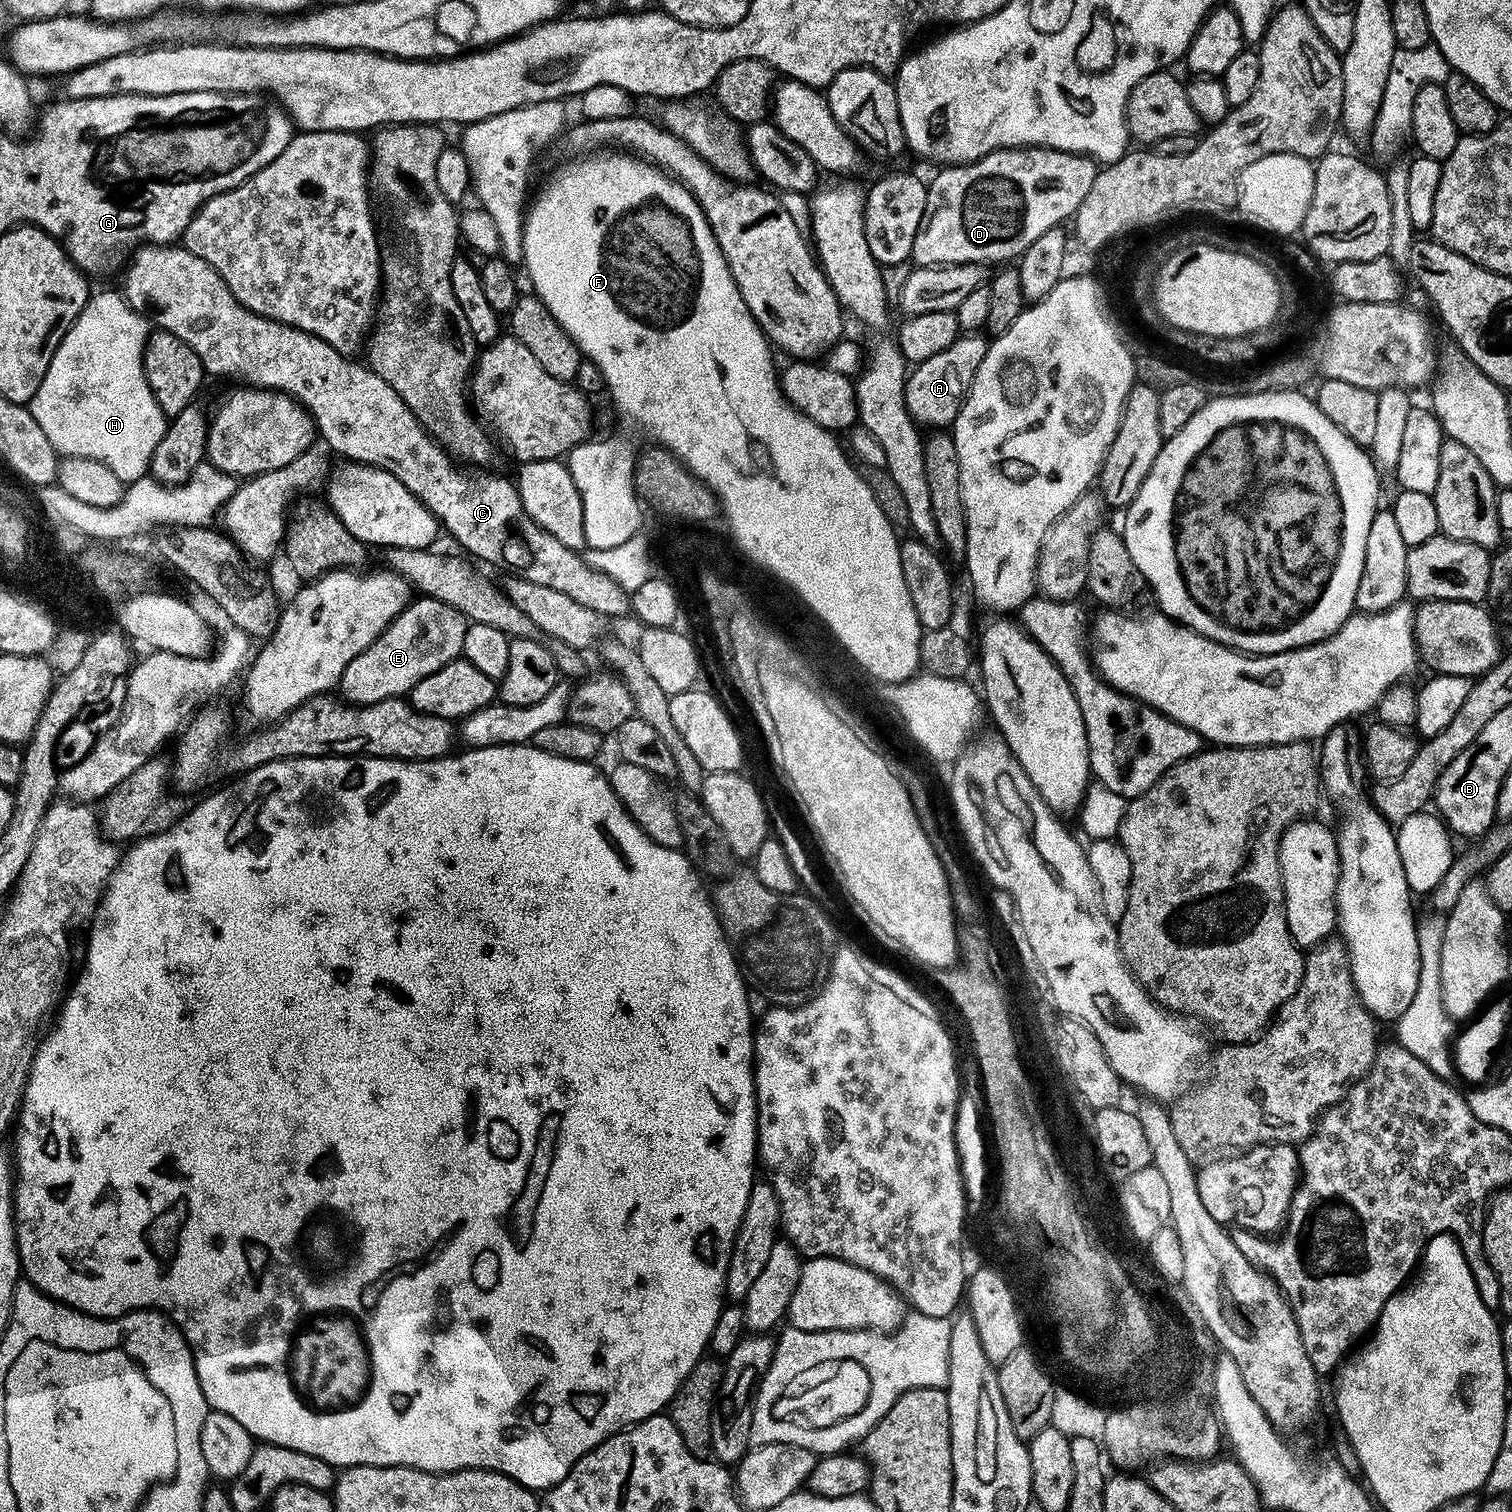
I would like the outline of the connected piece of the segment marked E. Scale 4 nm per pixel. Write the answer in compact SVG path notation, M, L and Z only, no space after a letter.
M421 595L413 599L386 626L383 634L373 644L366 646L366 650L362 650L362 654L358 654L358 658L354 658L350 666L346 666L338 685L339 695L350 704L377 704L383 700L407 697L412 687L422 682L422 678L426 678L426 674L434 674L434 670L446 666L446 662L461 659L469 623L463 612L446 602L435 600L433 596Z

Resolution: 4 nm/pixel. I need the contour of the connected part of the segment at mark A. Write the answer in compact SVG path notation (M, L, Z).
M984 334L961 335L949 348L942 350L942 354L926 358L926 362L915 365L909 371L908 378L904 381L906 410L917 425L928 430L944 430L958 418L960 408L974 382L974 374L978 366L982 366L982 358L986 358L990 343L987 335L980 335Z

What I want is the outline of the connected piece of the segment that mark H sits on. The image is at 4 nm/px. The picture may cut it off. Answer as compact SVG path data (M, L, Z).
M119 291L89 295L88 304L68 327L56 353L50 358L46 378L31 402L34 422L42 426L46 438L61 457L85 456L104 463L123 482L142 478L149 471L154 446L162 442L166 417L158 406L144 373L144 347L148 344L150 324L128 305Z

